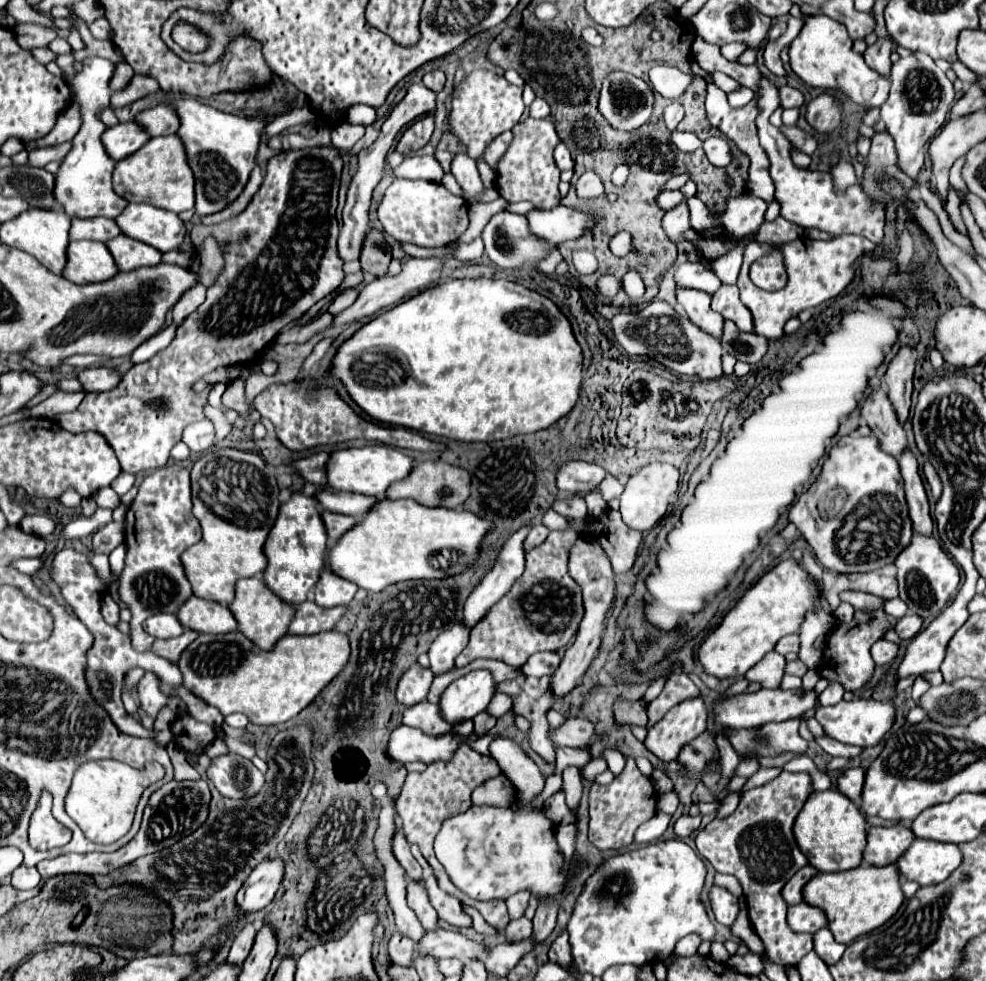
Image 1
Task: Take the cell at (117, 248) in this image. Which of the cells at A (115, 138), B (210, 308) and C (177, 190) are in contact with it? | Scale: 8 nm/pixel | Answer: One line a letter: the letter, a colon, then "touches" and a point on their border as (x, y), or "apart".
A: apart
B: apart
C: apart

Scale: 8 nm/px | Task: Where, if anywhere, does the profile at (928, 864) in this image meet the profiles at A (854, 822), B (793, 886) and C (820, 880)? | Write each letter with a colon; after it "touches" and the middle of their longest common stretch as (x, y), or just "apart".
A: apart
B: apart
C: touches (898, 870)

